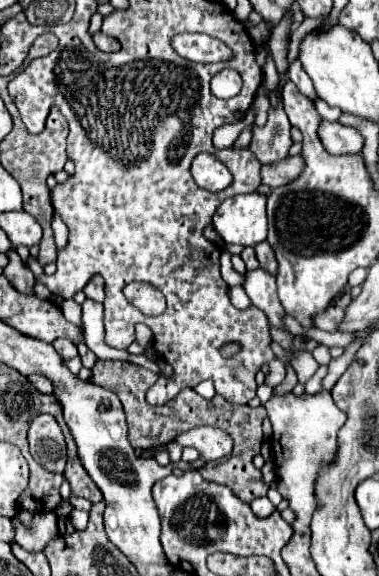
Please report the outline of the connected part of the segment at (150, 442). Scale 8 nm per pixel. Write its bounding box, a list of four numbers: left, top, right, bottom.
[90,360,268,502]

